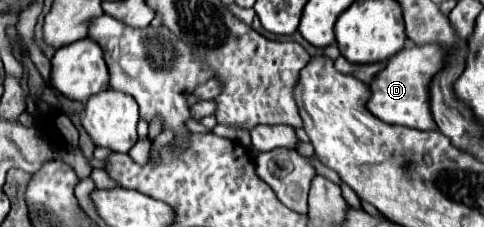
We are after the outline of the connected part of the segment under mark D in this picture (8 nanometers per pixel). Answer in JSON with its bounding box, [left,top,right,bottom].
[367,44,447,130]

